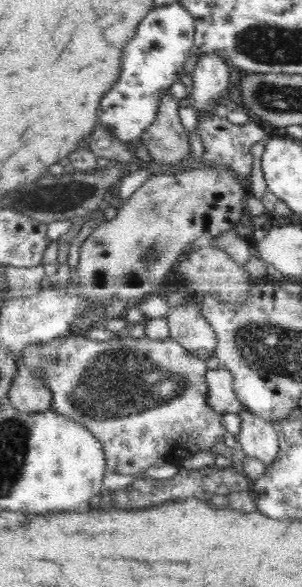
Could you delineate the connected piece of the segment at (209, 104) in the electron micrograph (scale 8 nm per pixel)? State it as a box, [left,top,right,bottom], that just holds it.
[191,54,230,113]

